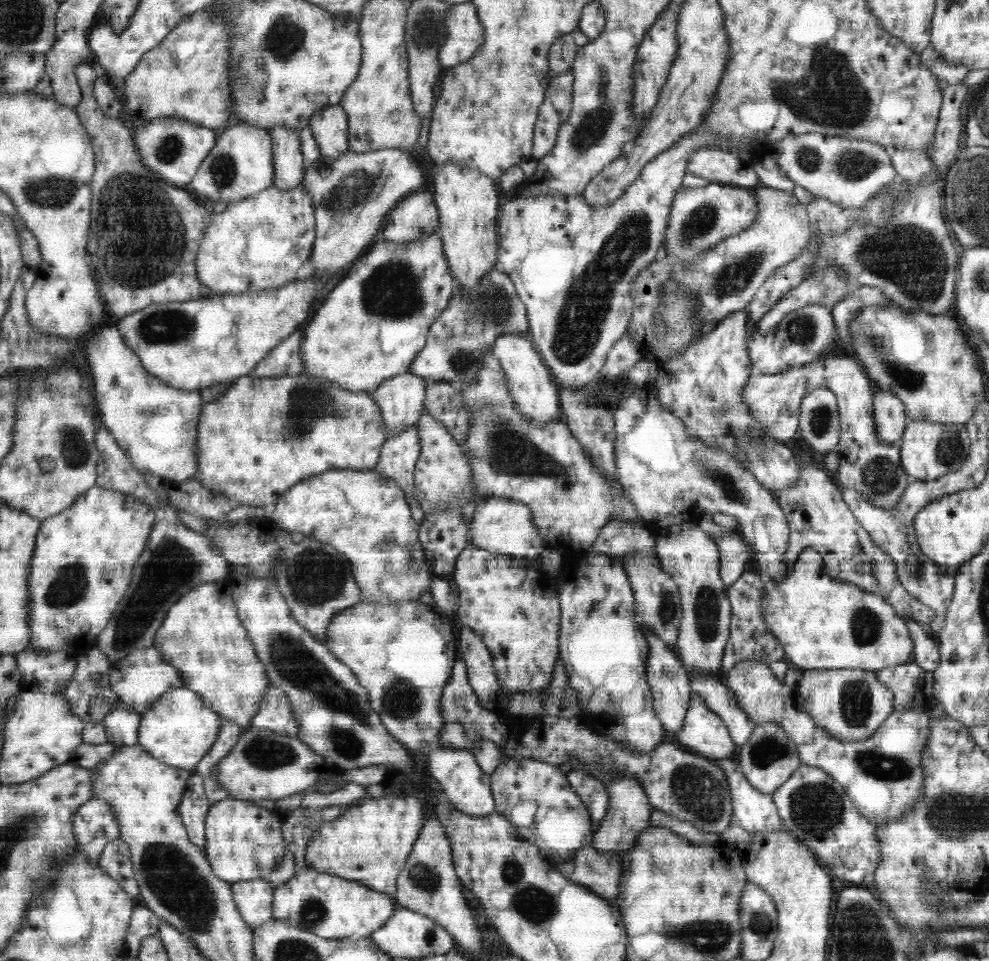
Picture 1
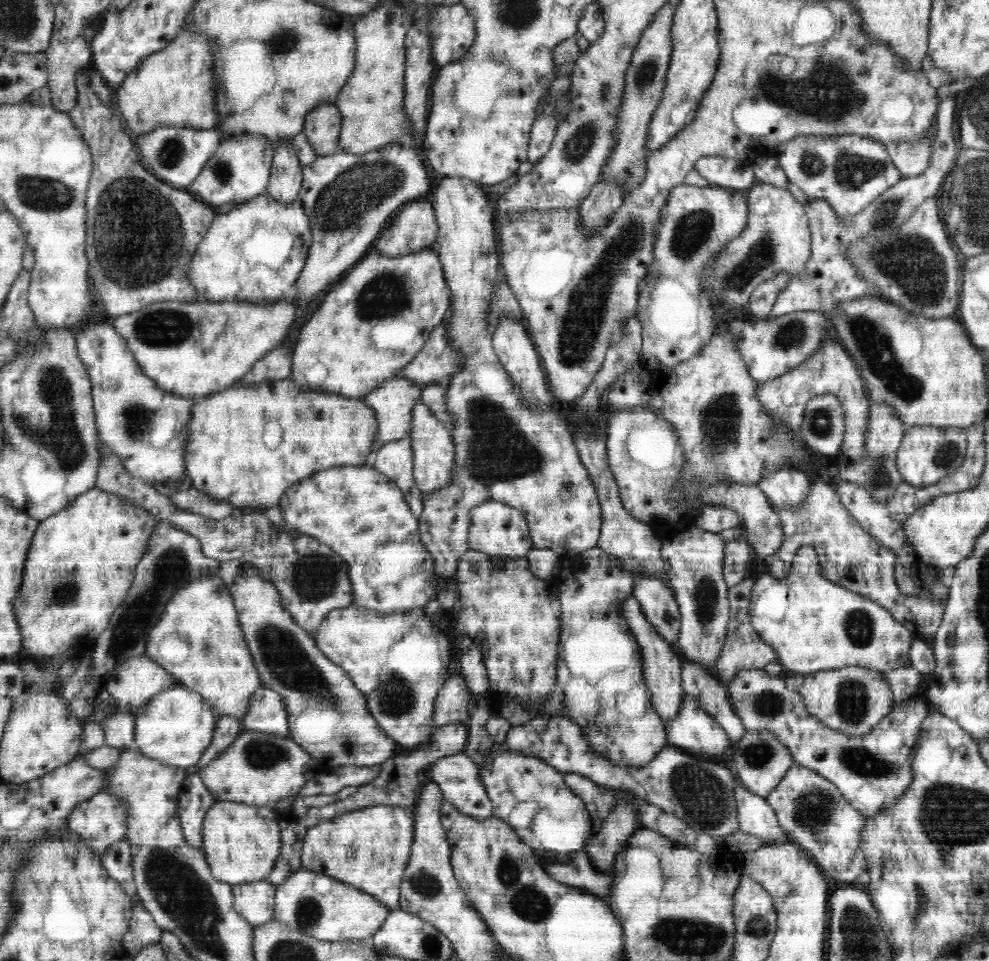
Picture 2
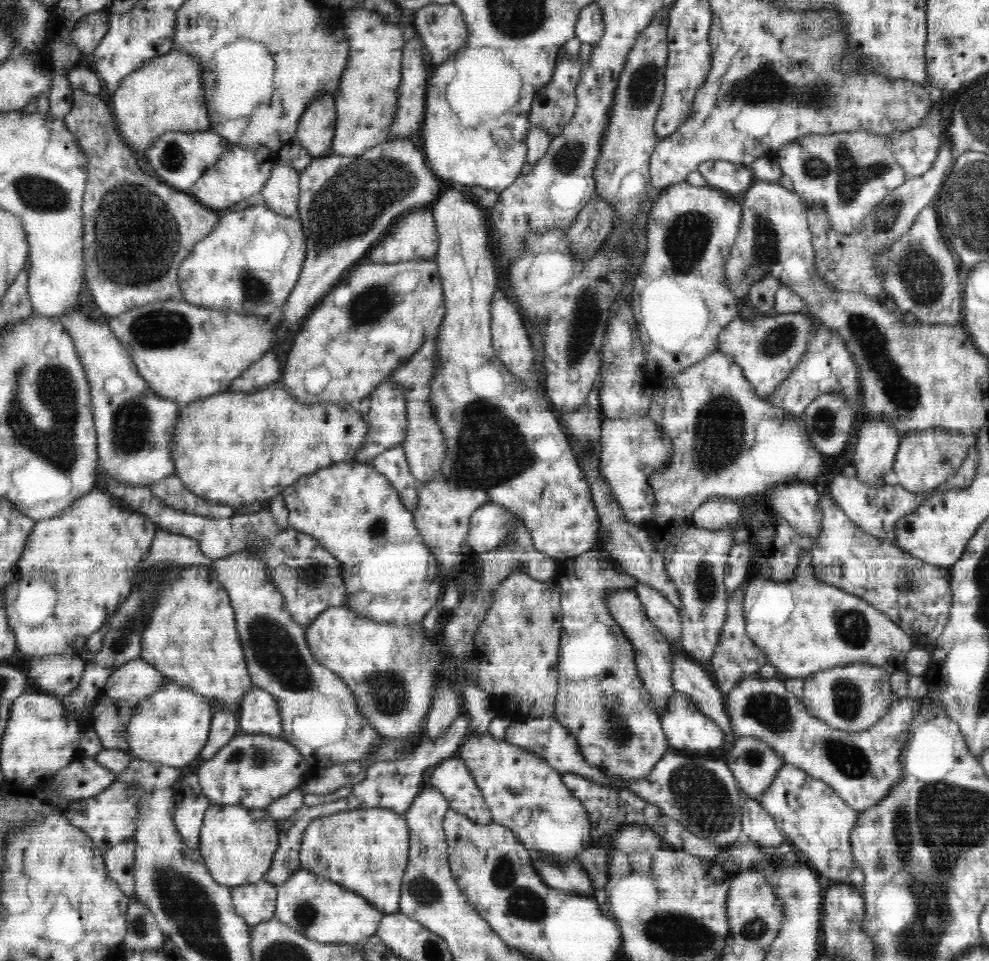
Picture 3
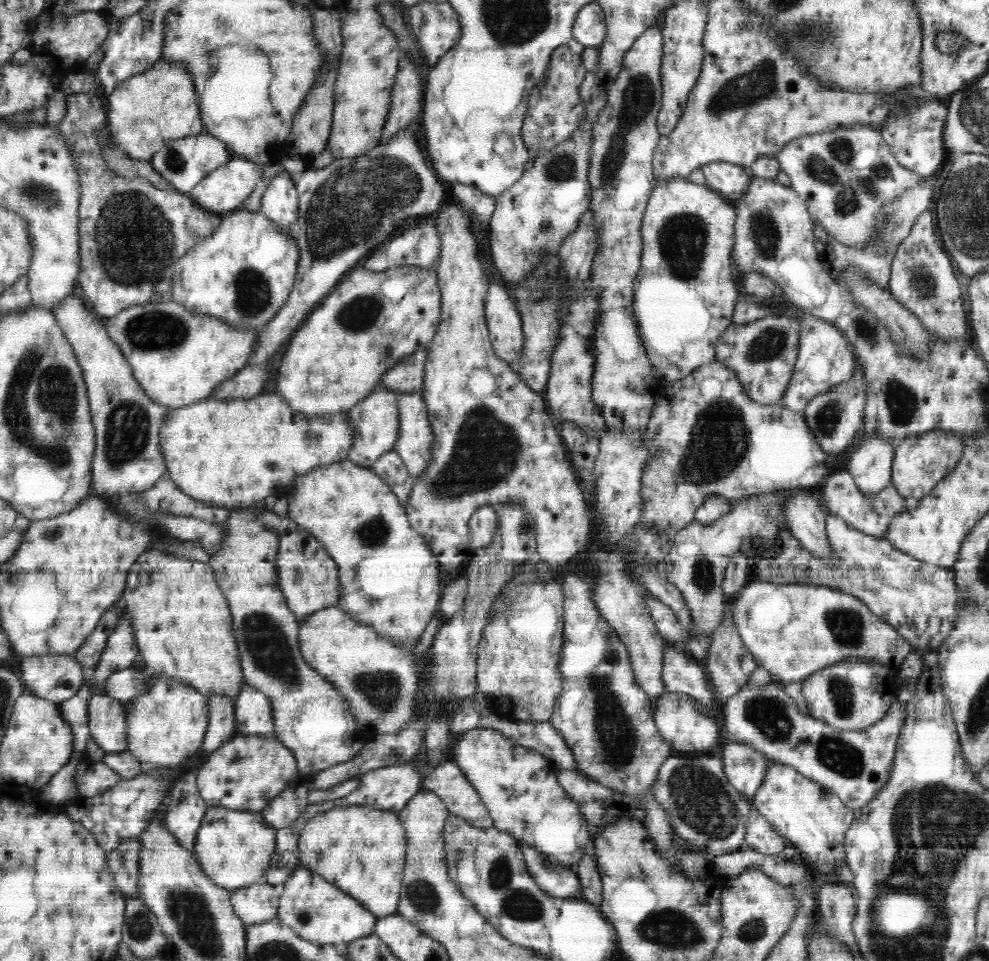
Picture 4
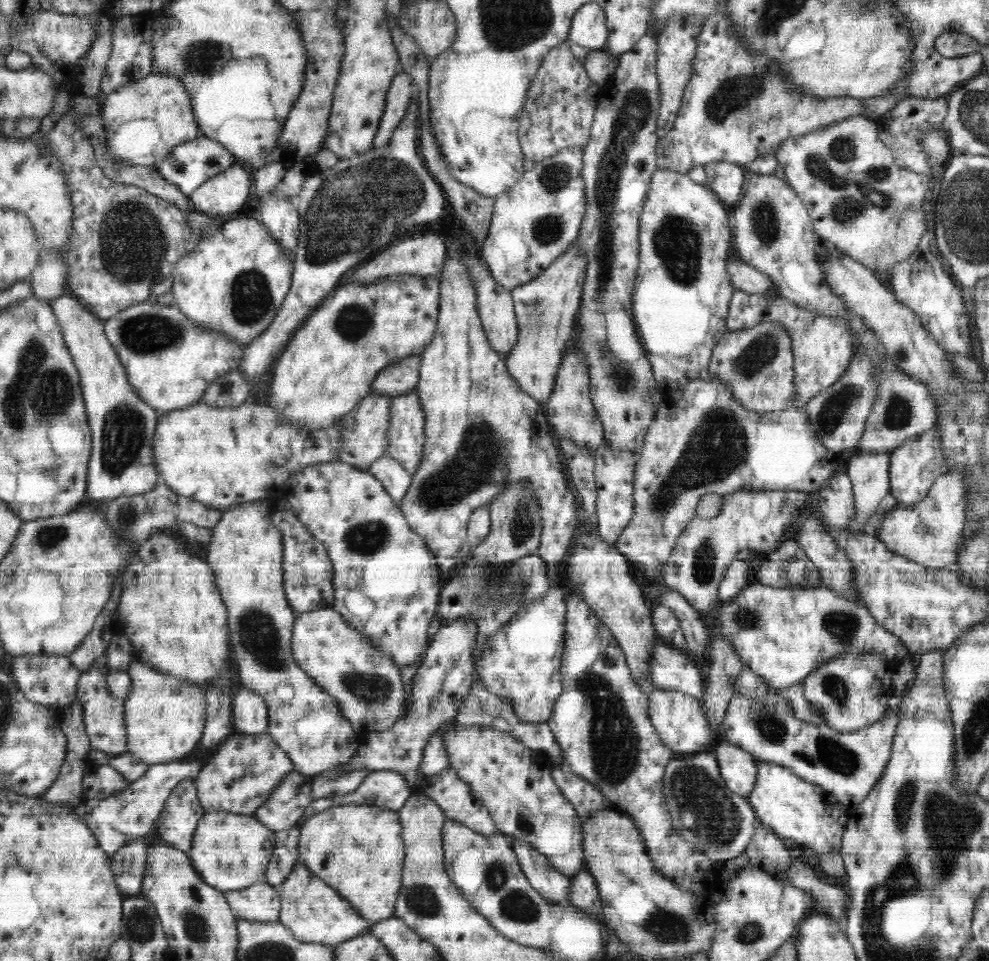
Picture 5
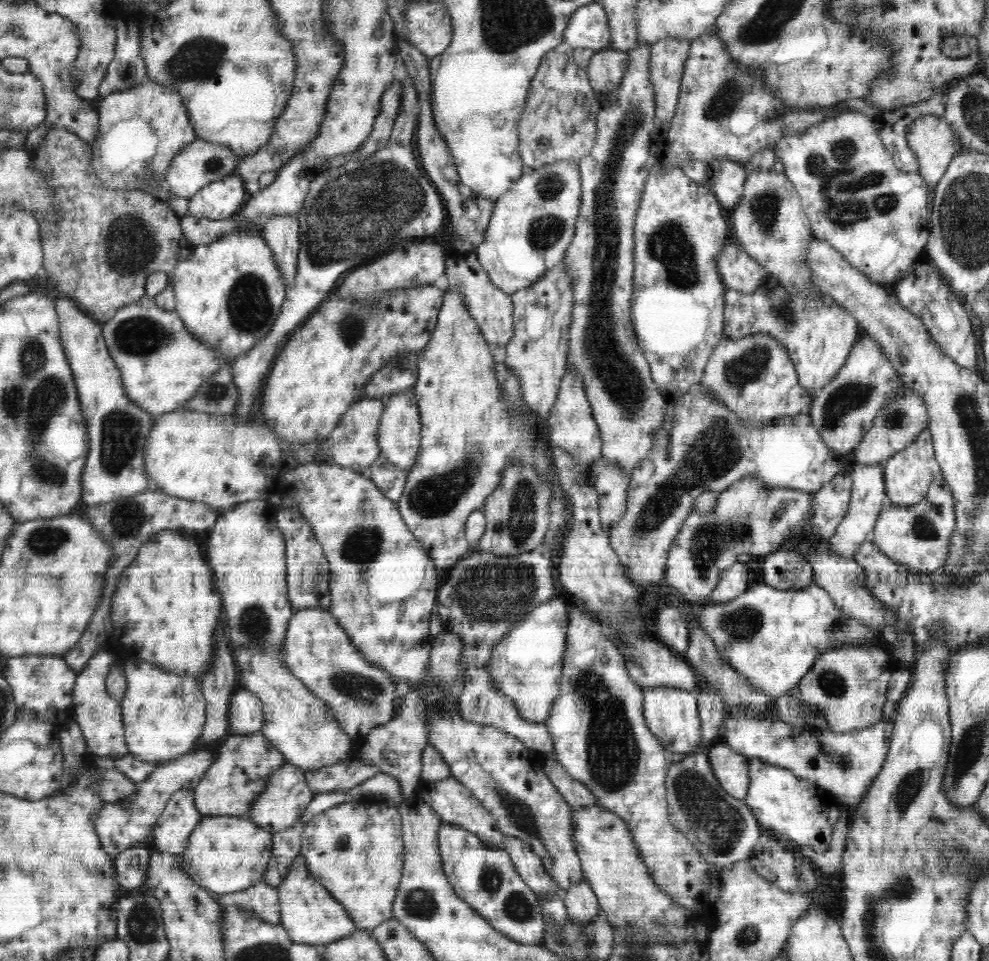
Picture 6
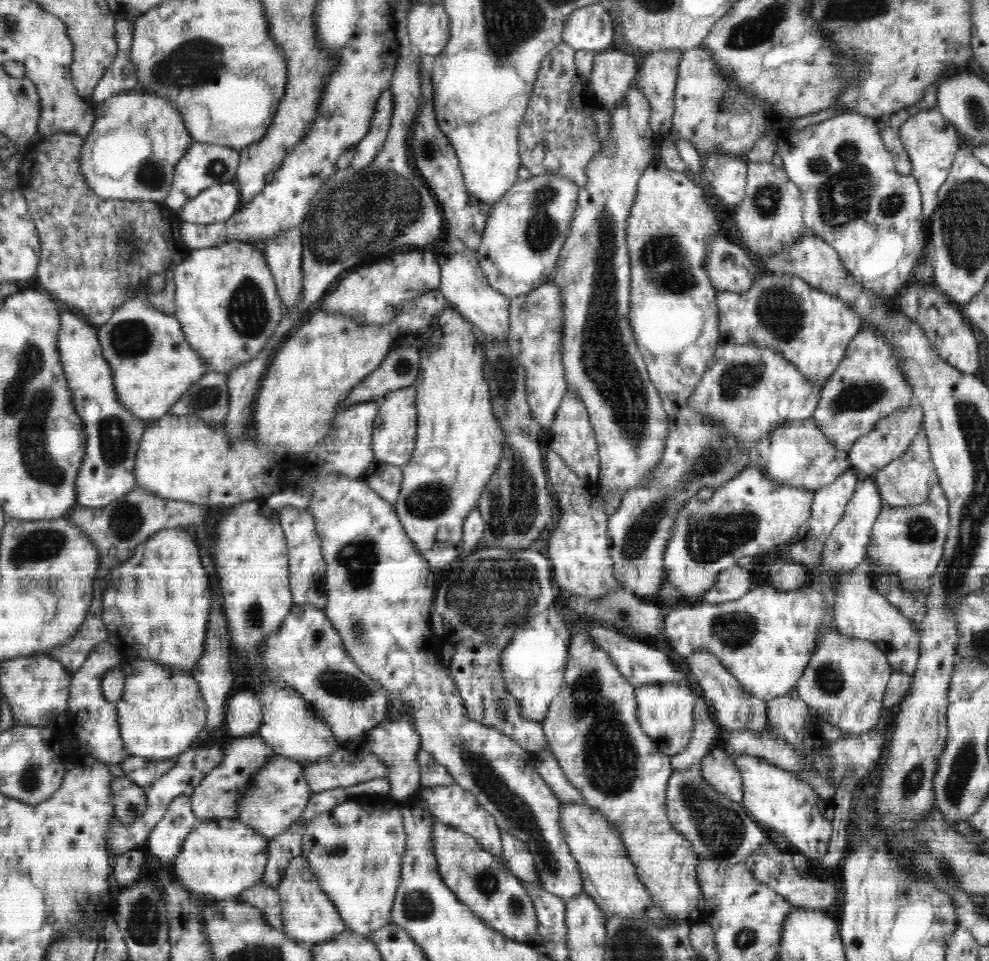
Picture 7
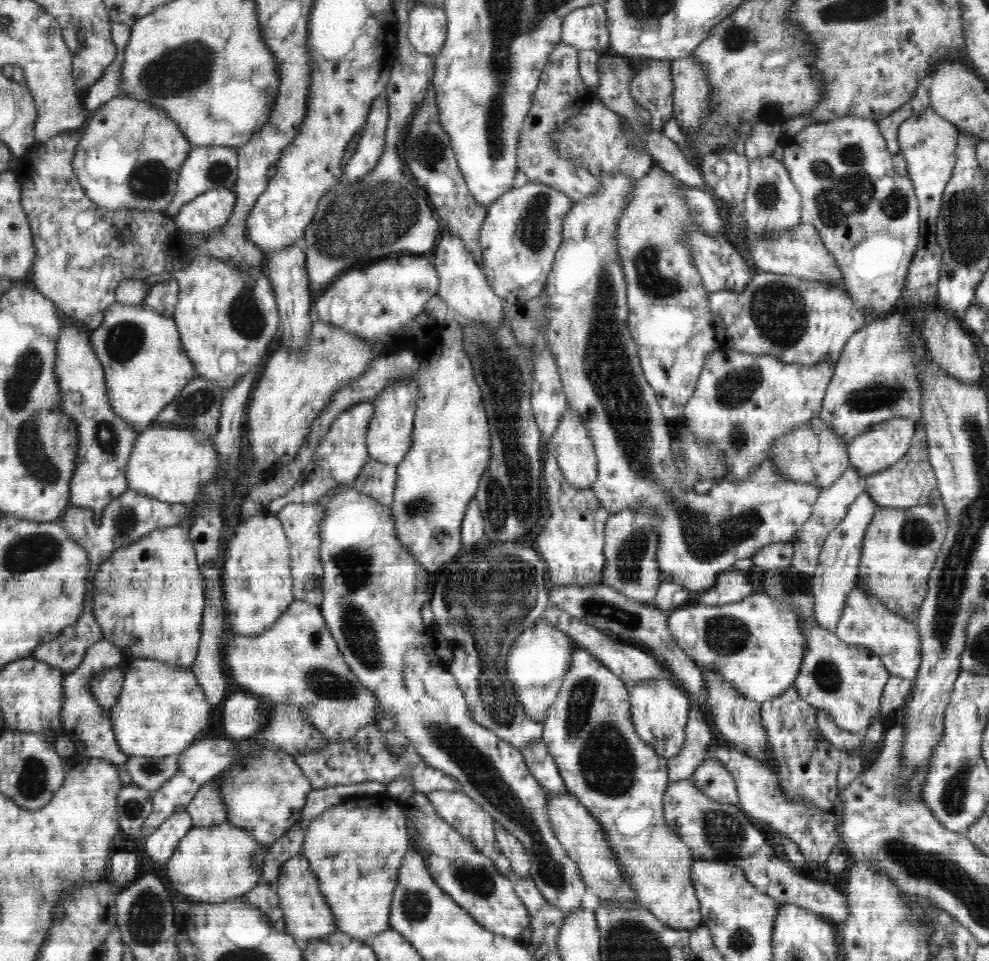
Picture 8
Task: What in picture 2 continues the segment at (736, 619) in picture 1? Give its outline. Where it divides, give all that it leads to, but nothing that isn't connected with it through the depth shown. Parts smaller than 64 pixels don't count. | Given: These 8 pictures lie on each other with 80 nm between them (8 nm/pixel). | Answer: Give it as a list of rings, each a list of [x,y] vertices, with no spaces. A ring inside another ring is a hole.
[[[753,571],[742,582],[729,588],[729,622],[727,624],[727,635],[722,645],[719,657],[713,664],[716,676],[720,682],[732,682],[743,669],[764,669],[767,664],[777,660],[775,650],[772,650],[752,628],[749,606],[751,604],[751,590],[755,585],[755,571]]]

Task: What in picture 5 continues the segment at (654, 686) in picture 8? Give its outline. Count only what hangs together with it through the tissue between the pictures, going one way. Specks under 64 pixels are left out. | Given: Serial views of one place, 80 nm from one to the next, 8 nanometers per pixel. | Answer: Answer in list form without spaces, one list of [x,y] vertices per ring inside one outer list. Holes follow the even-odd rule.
[[[654,689],[647,693],[649,698],[648,716],[659,734],[660,740],[674,753],[702,753],[714,731],[709,729],[699,698],[675,690]]]

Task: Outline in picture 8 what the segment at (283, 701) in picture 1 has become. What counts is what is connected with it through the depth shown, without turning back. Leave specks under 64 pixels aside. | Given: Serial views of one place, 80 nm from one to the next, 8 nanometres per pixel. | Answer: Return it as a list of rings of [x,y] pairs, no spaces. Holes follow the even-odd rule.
[[[235,692],[226,697],[220,709],[224,730],[232,738],[258,737],[260,733],[260,700],[248,692]]]

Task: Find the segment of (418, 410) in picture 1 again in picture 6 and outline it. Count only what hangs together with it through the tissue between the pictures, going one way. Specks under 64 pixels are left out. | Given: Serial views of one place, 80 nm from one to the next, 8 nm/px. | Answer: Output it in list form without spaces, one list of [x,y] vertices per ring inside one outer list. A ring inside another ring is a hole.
[[[358,398],[337,423],[336,429],[319,446],[316,465],[338,465],[347,467],[356,473],[366,473],[369,467],[380,457],[379,432],[380,418],[385,408],[383,398]]]

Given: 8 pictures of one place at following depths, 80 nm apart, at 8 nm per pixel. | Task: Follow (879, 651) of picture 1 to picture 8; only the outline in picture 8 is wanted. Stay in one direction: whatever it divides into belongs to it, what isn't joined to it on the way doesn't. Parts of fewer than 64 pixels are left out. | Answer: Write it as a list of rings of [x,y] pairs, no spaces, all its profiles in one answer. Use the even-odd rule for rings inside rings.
[[[809,593],[790,594],[784,600],[773,600],[767,594],[750,594],[748,598],[724,605],[682,606],[668,616],[668,628],[676,644],[699,666],[706,671],[716,671],[722,679],[729,682],[742,696],[763,703],[782,695],[794,684],[807,643],[801,634],[801,624],[805,618],[813,619],[814,601]]]

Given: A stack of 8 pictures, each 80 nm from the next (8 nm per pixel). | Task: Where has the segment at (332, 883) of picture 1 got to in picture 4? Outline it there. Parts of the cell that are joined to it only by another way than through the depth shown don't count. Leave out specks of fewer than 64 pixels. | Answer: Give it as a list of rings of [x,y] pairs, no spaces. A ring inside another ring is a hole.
[[[298,866],[290,879],[279,887],[279,891],[281,898],[277,919],[293,928],[298,937],[312,943],[336,945],[354,942],[373,935],[373,928],[379,919],[352,896],[340,891],[340,888],[330,882],[325,882],[304,866]]]

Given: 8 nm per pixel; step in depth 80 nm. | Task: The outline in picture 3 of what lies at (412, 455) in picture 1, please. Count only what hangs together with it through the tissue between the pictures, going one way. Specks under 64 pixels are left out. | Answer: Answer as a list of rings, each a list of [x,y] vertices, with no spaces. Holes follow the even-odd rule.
[[[401,443],[384,450],[371,465],[380,474],[383,474],[400,495],[403,505],[413,511],[417,501],[418,482],[412,473]]]

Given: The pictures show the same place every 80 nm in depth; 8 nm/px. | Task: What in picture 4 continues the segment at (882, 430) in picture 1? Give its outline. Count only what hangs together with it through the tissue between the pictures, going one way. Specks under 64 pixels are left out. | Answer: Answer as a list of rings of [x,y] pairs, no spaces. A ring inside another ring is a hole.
[[[861,434],[860,446],[851,453],[850,464],[847,472],[852,474],[856,486],[864,494],[878,494],[886,486],[892,484],[891,470],[895,456],[895,446],[888,441],[876,437],[876,435]]]

